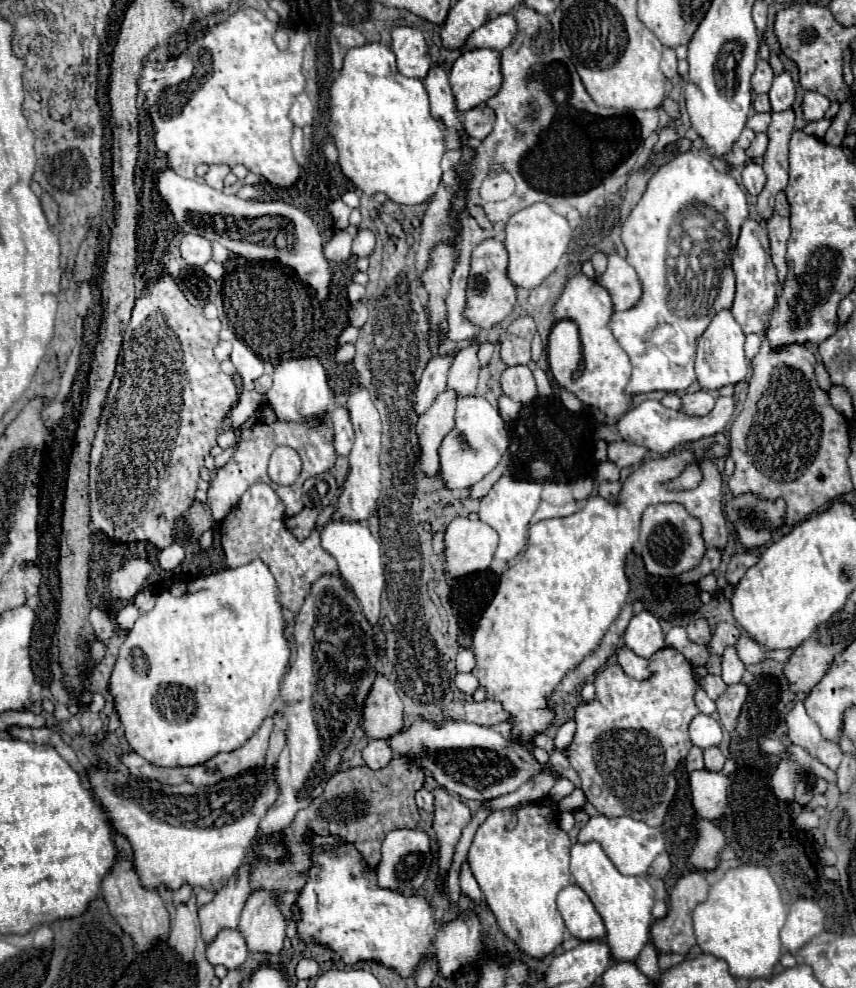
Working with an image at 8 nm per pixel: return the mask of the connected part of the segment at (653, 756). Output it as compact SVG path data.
M664 647L650 657L650 665L654 675L646 681L636 681L628 677L618 663L604 667L596 675L594 701L580 703L580 707L576 709L576 735L568 749L568 761L580 775L586 799L598 809L600 815L610 819L628 815L636 821L644 821L650 827L660 827L668 811L668 805L676 793L674 771L678 763L686 759L692 747L686 735L688 725L692 717L696 717L700 711L694 705L696 677L692 673L690 661L682 653Z

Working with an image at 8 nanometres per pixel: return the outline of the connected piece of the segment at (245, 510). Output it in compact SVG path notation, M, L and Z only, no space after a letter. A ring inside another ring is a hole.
M254 483L222 521L222 549L228 567L240 567L242 563L250 563L250 559L260 557L278 579L278 587L282 591L282 605L290 611L300 611L310 587L322 575L340 577L340 571L336 559L322 549L318 529L314 529L312 535L304 541L296 541L296 537L288 531L284 519L286 507L276 491L266 483Z

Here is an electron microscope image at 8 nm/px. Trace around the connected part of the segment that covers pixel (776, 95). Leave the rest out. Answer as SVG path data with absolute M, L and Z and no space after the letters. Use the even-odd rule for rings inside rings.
M782 73L778 77L774 77L774 83L770 87L770 105L772 105L772 113L780 113L792 107L794 103L794 81L788 73Z

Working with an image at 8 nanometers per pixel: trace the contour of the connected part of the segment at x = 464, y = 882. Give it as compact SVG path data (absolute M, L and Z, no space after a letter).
M462 863L462 867L460 867L460 889L462 889L462 895L470 897L474 903L484 901L484 895L480 891L480 887L478 887L468 863Z

